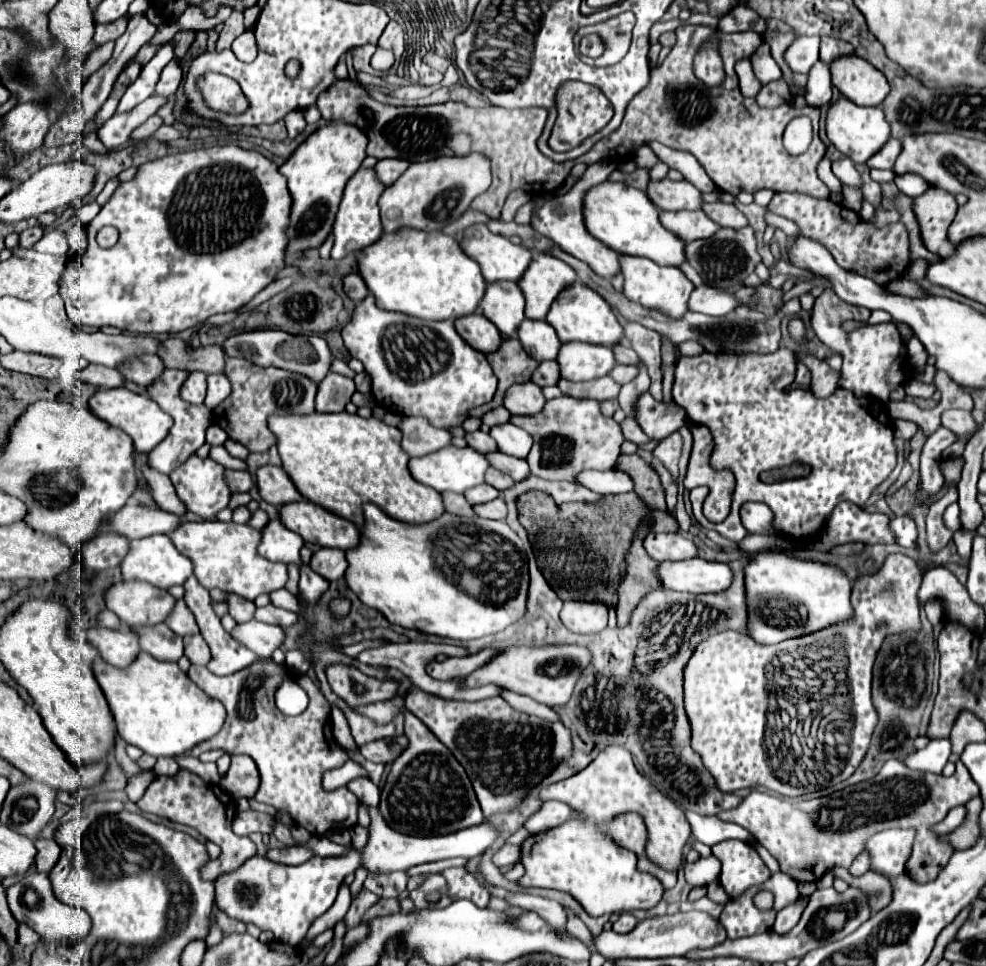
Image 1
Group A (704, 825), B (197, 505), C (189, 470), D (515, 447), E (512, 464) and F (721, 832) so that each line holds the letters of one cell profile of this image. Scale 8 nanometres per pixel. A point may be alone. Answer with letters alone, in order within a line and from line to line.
A F
B C
D
E

